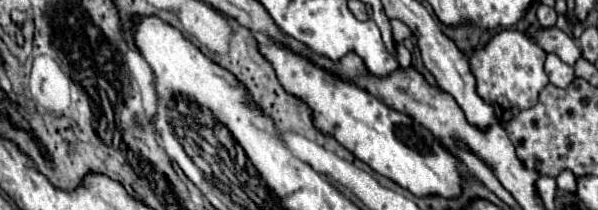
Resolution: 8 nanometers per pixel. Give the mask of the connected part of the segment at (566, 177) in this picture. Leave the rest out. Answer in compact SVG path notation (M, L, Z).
M563 170L563 172L557 176L557 188L563 190L563 192L575 194L575 184L577 184L577 178L575 178L569 170Z

